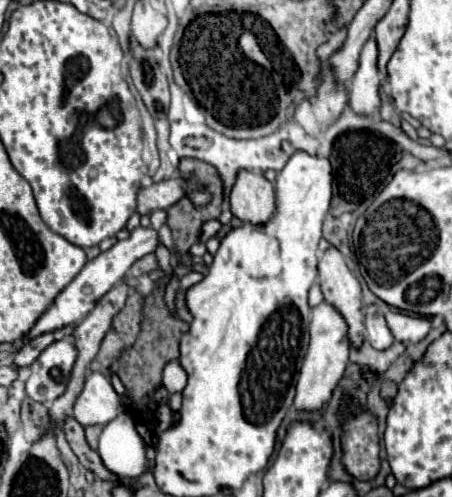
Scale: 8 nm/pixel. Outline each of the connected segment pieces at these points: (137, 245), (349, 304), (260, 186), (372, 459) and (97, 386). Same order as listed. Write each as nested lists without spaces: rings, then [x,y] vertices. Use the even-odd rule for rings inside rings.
[[[138,227],[138,229],[132,231],[132,235],[128,239],[118,241],[112,249],[108,249],[108,251],[100,253],[96,259],[88,261],[86,267],[72,279],[72,283],[66,289],[62,289],[58,293],[58,297],[54,299],[54,303],[40,315],[40,319],[36,321],[36,325],[22,339],[30,341],[30,339],[34,339],[34,337],[38,337],[42,333],[58,331],[58,329],[68,327],[68,325],[78,325],[94,309],[96,301],[100,297],[104,297],[116,283],[120,283],[120,279],[128,273],[128,269],[132,267],[132,263],[138,261],[140,257],[148,255],[148,253],[154,253],[154,249],[158,247],[158,243],[160,241],[158,241],[156,229],[152,229],[152,227],[148,227],[148,229]]]
[[[330,245],[322,253],[322,259],[318,263],[318,277],[322,283],[324,299],[344,315],[350,327],[352,345],[360,345],[364,339],[360,283],[348,269],[344,255],[334,245]]]
[[[240,169],[230,191],[232,213],[244,221],[262,225],[274,215],[274,185],[262,173]]]
[[[362,413],[354,419],[344,419],[342,427],[342,461],[346,469],[362,481],[372,479],[380,469],[380,447],[374,417],[370,413]]]
[[[88,371],[82,393],[76,397],[72,417],[84,427],[106,425],[122,409],[122,399],[110,385],[110,379],[100,371]]]

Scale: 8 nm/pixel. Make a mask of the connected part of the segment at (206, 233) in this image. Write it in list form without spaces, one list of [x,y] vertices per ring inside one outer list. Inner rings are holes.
[[[212,219],[212,221],[206,221],[204,225],[202,225],[202,235],[200,235],[200,241],[208,241],[210,237],[214,237],[216,233],[218,233],[218,229],[220,229],[222,225],[220,225],[220,221],[218,219]]]

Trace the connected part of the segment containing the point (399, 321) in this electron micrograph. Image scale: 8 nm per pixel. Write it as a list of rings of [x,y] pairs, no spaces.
[[[390,309],[386,313],[386,321],[388,321],[388,327],[390,327],[394,339],[402,341],[402,343],[418,343],[432,331],[430,319],[412,317],[412,315],[400,313],[396,309]]]

